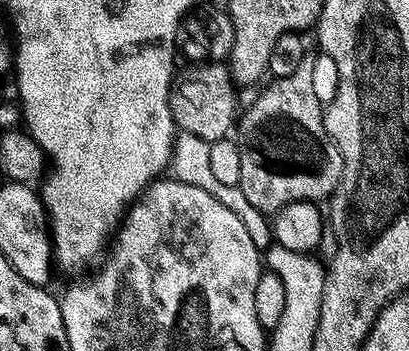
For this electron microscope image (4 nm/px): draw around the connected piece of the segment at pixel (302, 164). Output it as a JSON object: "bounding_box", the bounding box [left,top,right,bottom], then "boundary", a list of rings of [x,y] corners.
{"bounding_box":[236,53,342,215],"boundary":[[[306,53],[302,57],[302,62],[291,71],[287,77],[282,77],[279,81],[274,81],[254,102],[250,105],[250,110],[241,114],[240,120],[236,125],[236,137],[238,133],[239,141],[236,141],[236,184],[242,189],[245,199],[252,203],[253,207],[260,210],[265,215],[277,214],[279,210],[285,208],[286,205],[296,203],[297,201],[321,202],[323,199],[329,198],[334,190],[338,188],[338,180],[342,178],[342,156],[336,147],[336,143],[328,135],[326,130],[326,119],[324,116],[324,101],[318,98],[318,89],[314,86],[314,57],[310,53]]]}

